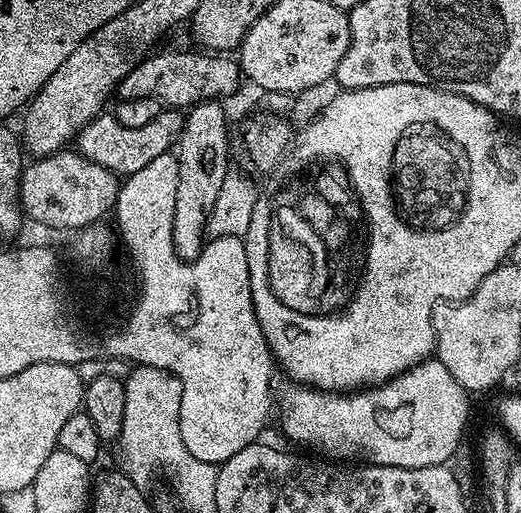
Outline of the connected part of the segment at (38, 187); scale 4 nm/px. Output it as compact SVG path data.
M63 148L46 158L34 158L23 169L18 200L27 219L51 226L54 230L77 232L85 226L101 223L118 199L119 175L88 160L77 149Z

